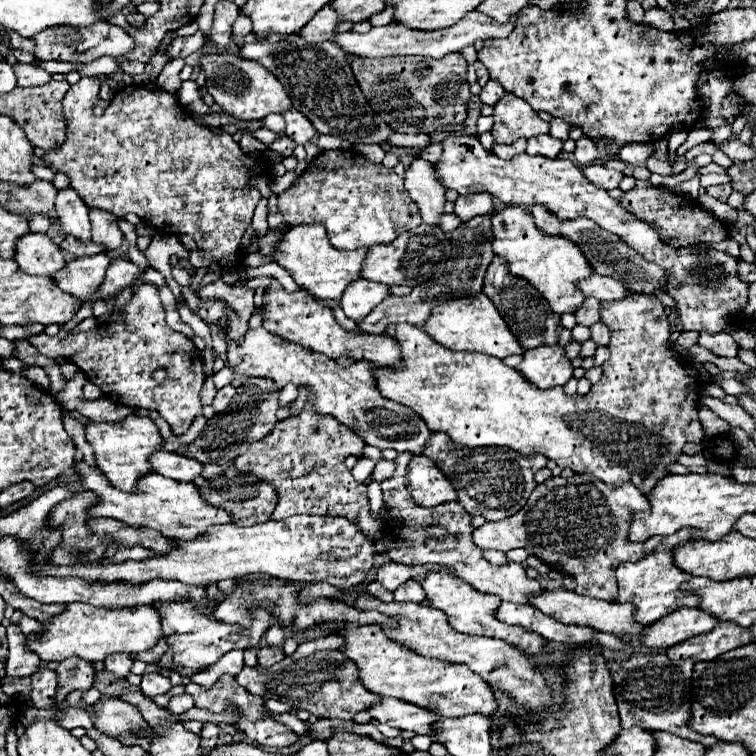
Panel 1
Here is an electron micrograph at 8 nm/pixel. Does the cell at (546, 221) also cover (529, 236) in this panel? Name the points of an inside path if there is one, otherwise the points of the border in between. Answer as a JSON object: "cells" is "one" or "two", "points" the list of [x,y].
{"cells":"two","points":[[528,208],[533,219],[535,219],[536,228],[539,231],[545,232],[545,235],[565,236],[571,240],[571,243],[576,243],[587,258]]}

